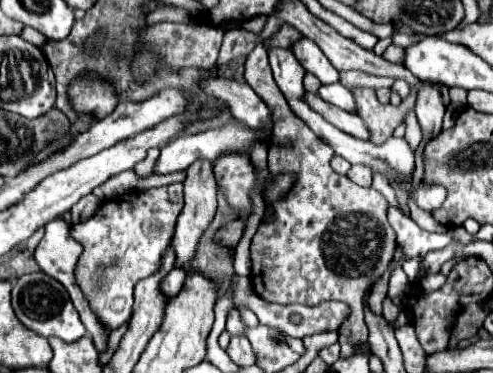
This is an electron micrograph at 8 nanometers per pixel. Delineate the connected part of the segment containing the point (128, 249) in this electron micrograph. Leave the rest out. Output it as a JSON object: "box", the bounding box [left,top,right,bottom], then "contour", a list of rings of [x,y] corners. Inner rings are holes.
{"box":[69,183,181,333],"contour":[[[175,183],[125,193],[117,197],[117,201],[103,201],[87,221],[71,227],[69,235],[83,245],[83,253],[75,267],[75,281],[91,311],[109,333],[129,321],[135,285],[161,269],[179,213],[181,183]]]}

